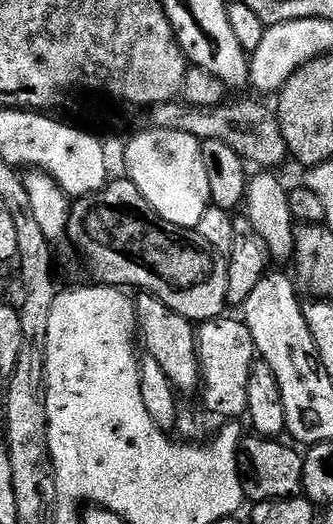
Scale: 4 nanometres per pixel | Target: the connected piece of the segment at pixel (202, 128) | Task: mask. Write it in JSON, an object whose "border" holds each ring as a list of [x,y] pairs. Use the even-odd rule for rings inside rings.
{"border":[[[181,99],[169,100],[163,104],[155,104],[153,108],[149,109],[150,121],[148,124],[149,127],[160,130],[180,130],[180,134],[192,134],[192,138],[201,141],[224,142],[224,146],[236,150],[236,154],[240,154],[240,158],[246,161],[247,165],[259,164],[257,167],[262,170],[278,170],[274,168],[280,167],[285,160],[288,160],[288,151],[275,109],[273,107],[265,108],[258,100],[232,100],[216,106],[192,106]]]}

